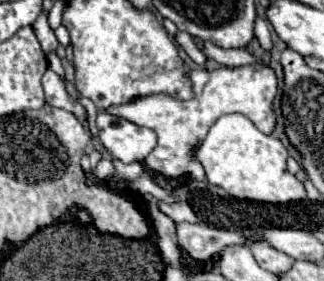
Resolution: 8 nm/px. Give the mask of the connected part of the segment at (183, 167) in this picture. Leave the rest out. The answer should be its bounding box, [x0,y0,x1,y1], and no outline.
[107,66,277,181]

